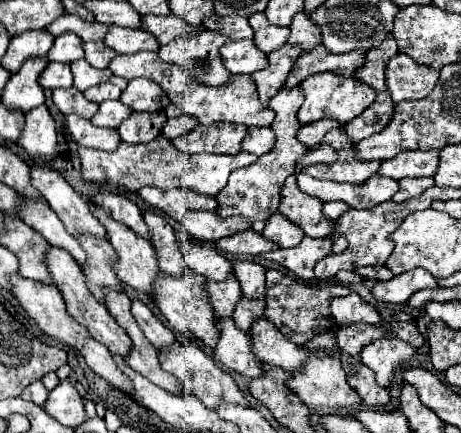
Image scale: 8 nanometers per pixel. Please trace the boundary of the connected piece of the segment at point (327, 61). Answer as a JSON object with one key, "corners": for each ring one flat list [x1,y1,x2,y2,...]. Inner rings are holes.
{"corners":[[318,45,318,49,312,49,310,53,302,53,292,71,288,73,288,79,284,83,284,89,298,87,306,77,318,75,318,73,336,73,350,77,354,75,354,69,362,65,362,53,364,49,358,49,354,53,330,53]]}

